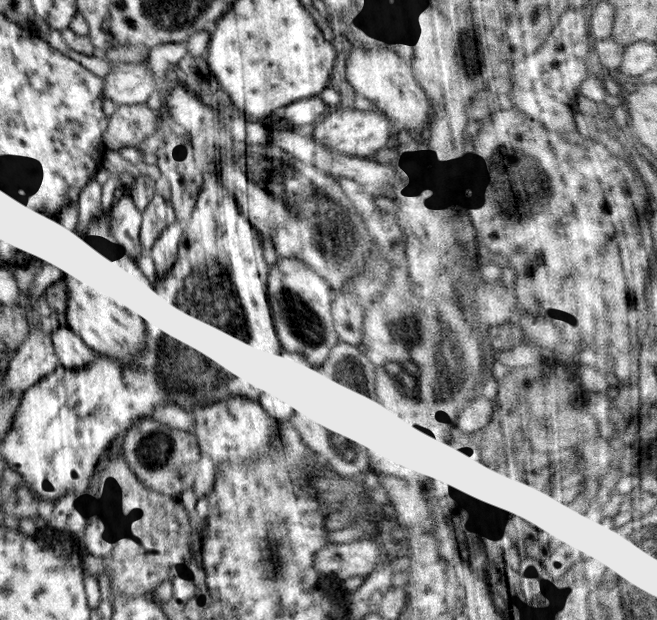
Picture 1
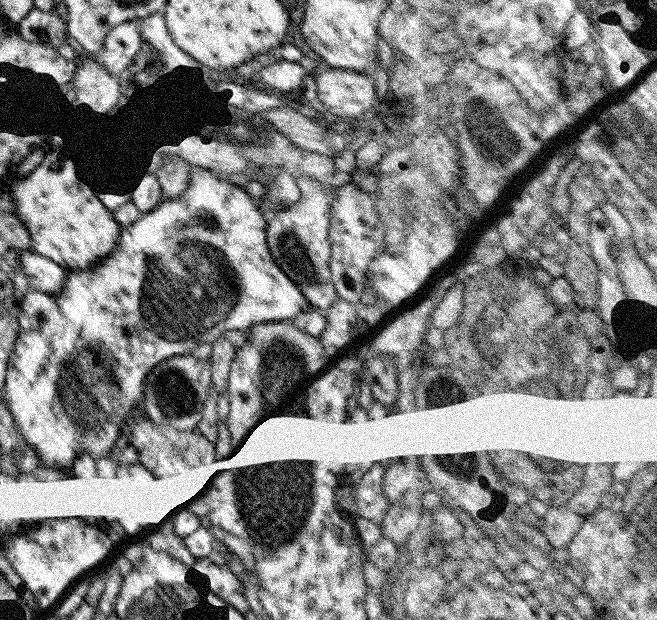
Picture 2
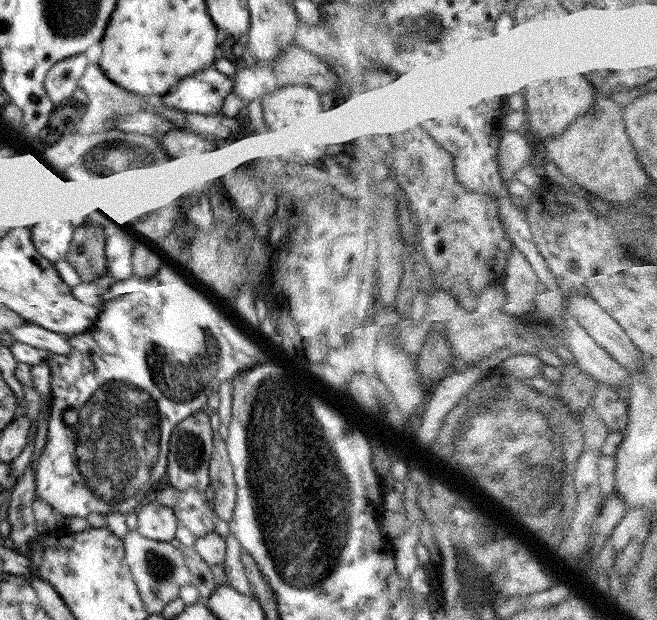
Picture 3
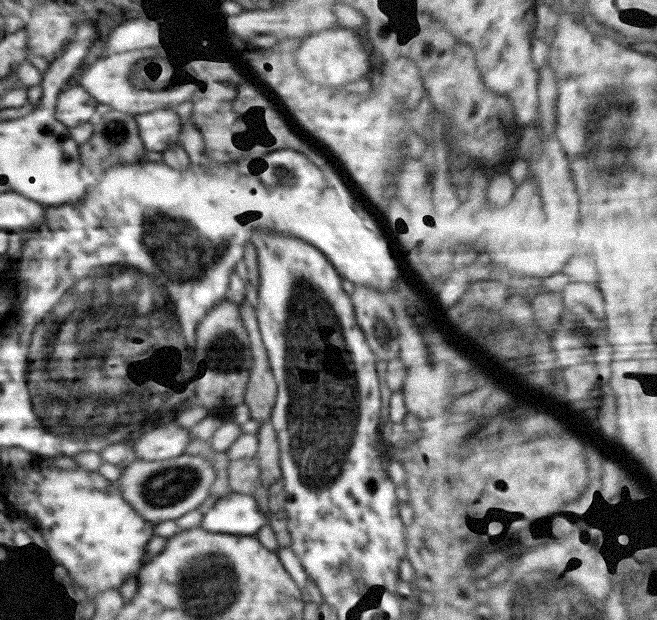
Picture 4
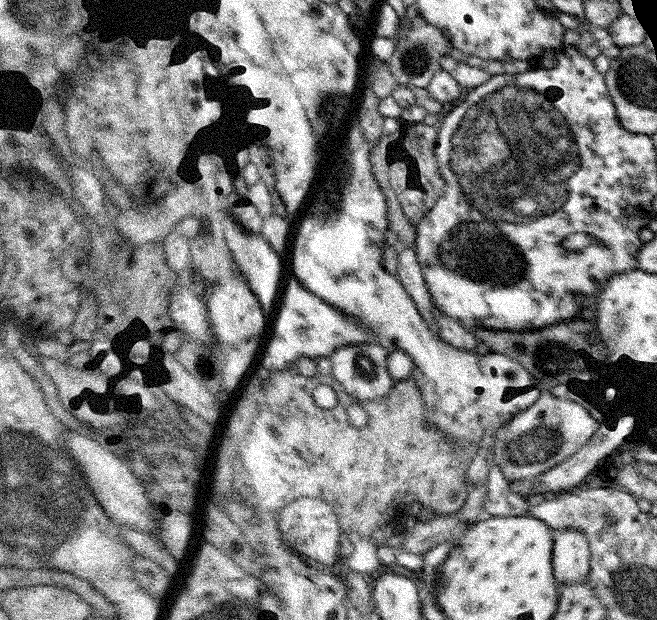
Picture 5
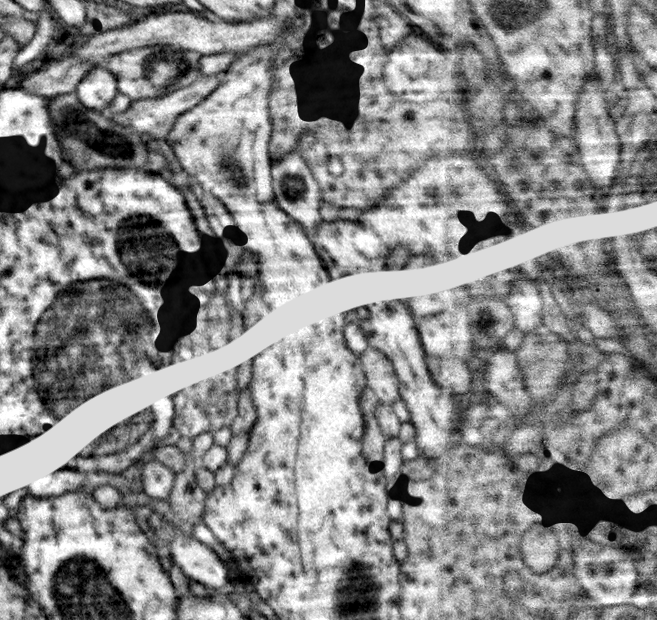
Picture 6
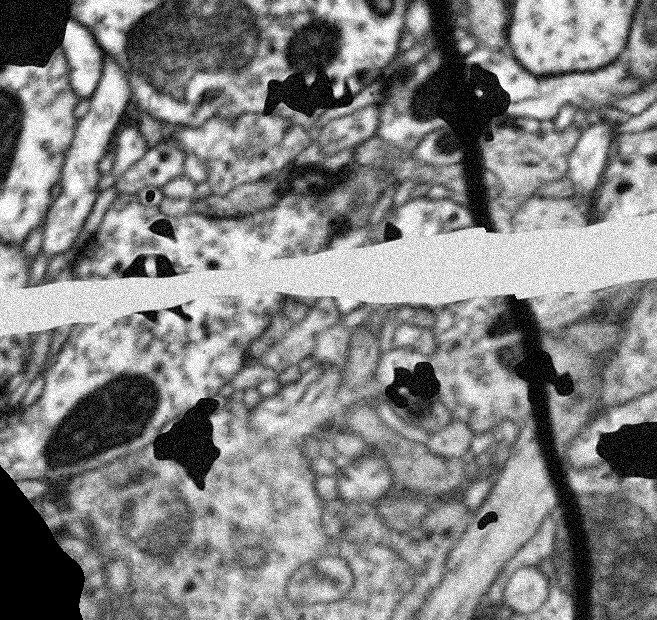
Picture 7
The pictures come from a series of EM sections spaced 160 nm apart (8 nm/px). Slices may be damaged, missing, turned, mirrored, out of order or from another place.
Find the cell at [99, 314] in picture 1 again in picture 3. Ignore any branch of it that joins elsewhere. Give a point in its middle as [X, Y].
[20, 290]

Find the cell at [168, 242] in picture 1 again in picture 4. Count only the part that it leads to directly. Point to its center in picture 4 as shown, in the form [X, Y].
[159, 128]

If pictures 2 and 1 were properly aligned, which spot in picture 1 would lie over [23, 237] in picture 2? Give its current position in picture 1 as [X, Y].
[41, 302]

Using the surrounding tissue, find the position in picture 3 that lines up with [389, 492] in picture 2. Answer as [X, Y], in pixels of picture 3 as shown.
[421, 513]

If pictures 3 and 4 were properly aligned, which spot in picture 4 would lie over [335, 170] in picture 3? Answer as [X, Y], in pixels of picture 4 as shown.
[360, 82]

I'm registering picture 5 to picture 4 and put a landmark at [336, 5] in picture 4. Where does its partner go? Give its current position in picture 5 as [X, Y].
[334, 585]

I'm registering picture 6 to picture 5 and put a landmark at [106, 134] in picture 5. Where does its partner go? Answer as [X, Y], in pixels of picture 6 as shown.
[520, 541]

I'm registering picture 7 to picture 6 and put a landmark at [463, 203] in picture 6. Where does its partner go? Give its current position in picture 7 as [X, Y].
[515, 354]

